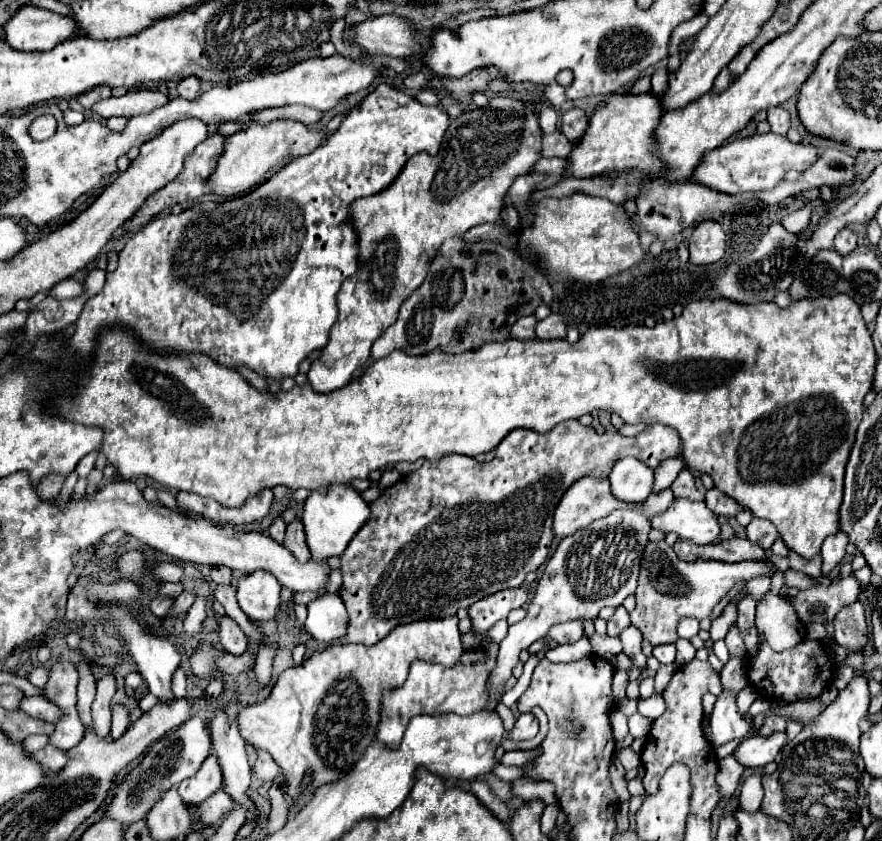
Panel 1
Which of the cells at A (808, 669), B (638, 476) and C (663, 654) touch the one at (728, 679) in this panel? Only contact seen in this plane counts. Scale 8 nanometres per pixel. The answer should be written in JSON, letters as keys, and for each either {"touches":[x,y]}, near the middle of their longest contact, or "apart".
{"A":{"touches":[747,672]},"B":"apart","C":"apart"}

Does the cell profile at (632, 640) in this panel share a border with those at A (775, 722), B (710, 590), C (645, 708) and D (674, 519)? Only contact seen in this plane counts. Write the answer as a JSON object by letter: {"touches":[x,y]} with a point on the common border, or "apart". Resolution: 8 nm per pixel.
{"A":"apart","B":{"touches":[638,629]},"C":"apart","D":"apart"}

